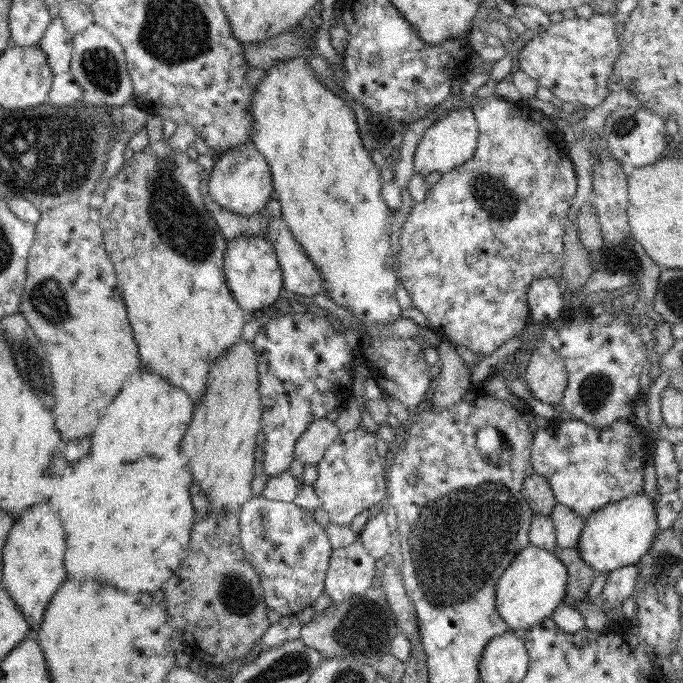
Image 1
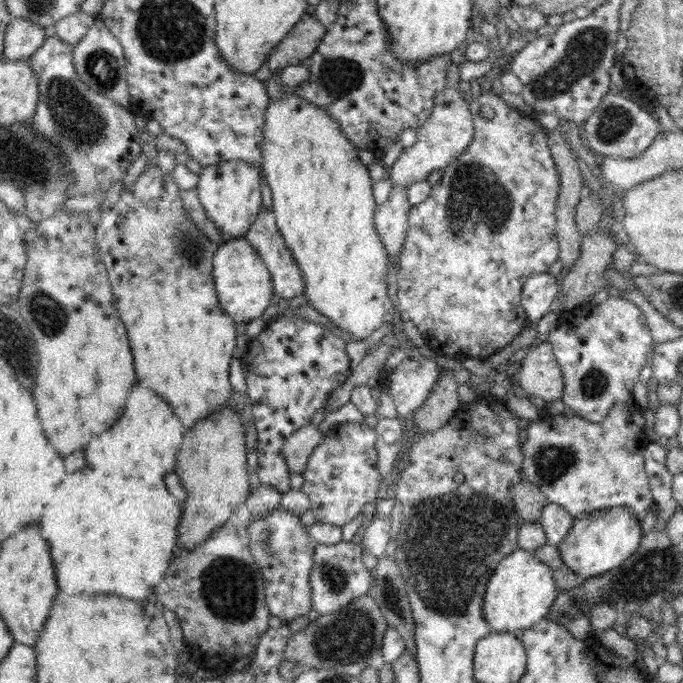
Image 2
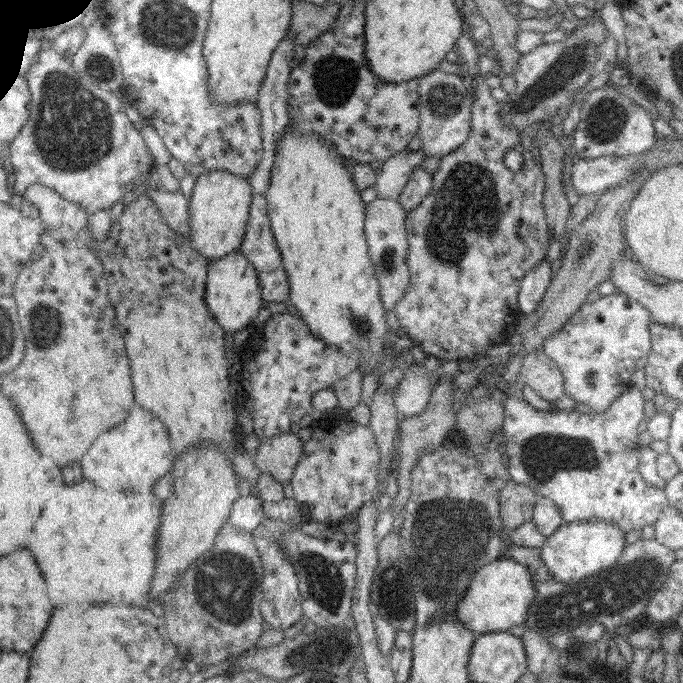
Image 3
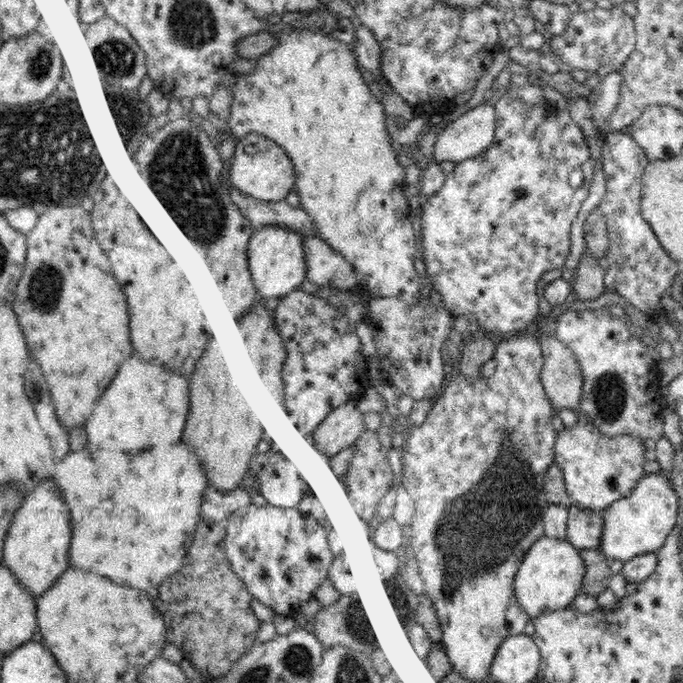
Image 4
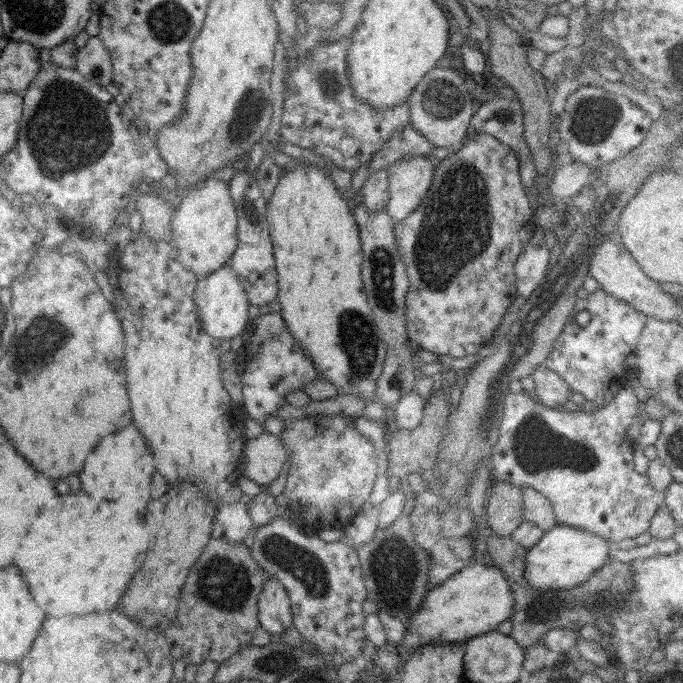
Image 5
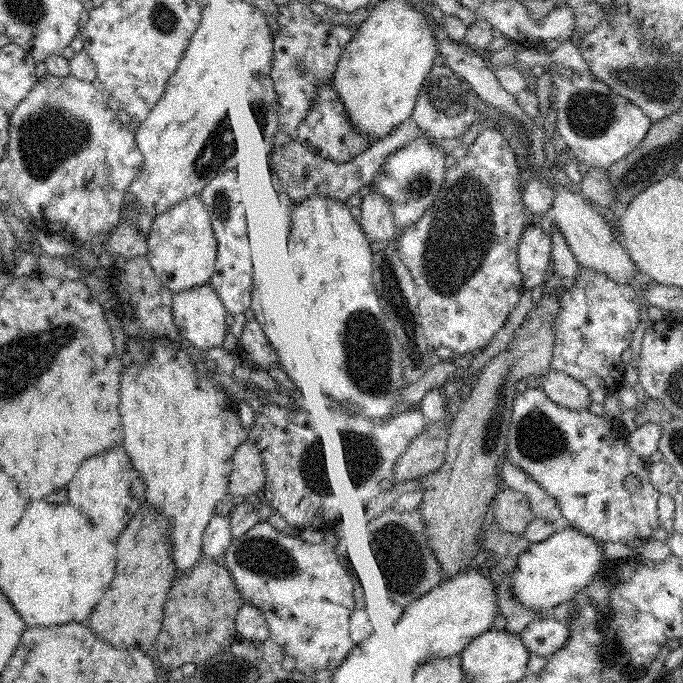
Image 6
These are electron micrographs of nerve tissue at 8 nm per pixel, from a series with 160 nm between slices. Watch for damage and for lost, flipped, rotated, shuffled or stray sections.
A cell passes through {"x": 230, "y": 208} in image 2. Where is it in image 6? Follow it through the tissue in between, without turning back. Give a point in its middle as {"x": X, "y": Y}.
{"x": 182, "y": 248}

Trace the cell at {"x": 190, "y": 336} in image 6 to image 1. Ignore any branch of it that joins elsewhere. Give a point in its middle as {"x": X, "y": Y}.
{"x": 252, "y": 271}

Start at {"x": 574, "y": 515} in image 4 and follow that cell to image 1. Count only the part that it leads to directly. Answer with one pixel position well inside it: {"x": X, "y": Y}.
{"x": 568, "y": 526}

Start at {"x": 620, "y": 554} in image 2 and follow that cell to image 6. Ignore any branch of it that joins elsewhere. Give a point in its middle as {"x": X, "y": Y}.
{"x": 551, "y": 572}

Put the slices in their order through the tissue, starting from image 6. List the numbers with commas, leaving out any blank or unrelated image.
6, 5, 3, 2, 1, 4

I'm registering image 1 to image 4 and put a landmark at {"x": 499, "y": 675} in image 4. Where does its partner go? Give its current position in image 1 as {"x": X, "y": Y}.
{"x": 491, "y": 679}

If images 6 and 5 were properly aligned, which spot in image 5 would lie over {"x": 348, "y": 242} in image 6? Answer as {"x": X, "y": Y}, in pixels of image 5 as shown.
{"x": 334, "y": 246}

